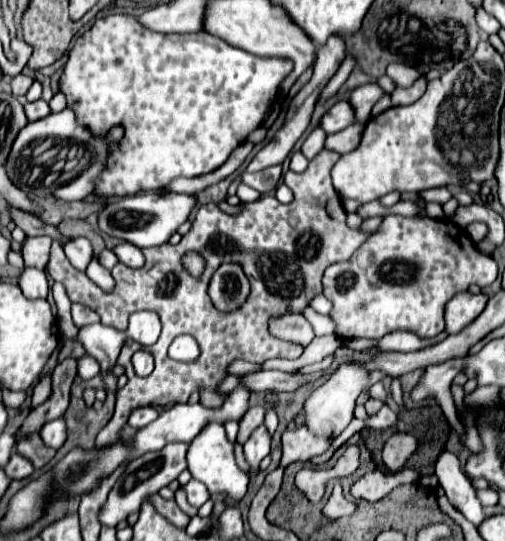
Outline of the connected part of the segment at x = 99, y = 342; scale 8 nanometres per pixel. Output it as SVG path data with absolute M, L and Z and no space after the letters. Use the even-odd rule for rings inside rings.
M88 324L88 326L80 328L76 340L84 346L86 354L98 362L104 390L116 394L118 378L112 374L112 368L116 366L116 360L118 360L122 344L126 340L126 334L116 328L110 328L110 326Z

